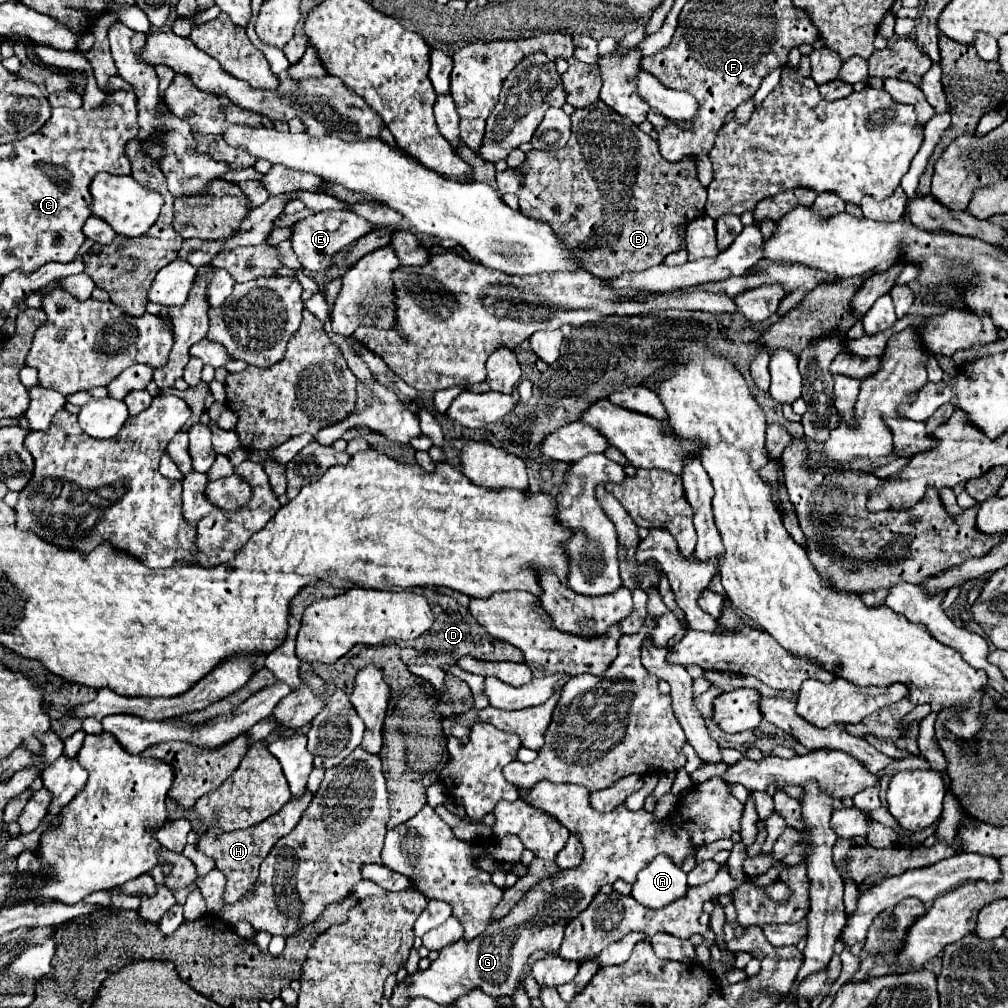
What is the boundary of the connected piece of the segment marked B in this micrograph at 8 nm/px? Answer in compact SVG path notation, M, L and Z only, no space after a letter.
M597 101L589 107L583 107L583 109L575 109L573 115L571 115L571 121L573 121L573 131L571 131L571 139L569 143L561 149L561 151L529 151L525 153L525 161L521 163L521 171L525 175L525 185L521 187L519 185L519 173L517 169L511 169L507 167L505 171L497 171L497 191L501 195L505 193L515 193L519 197L519 209L525 213L525 215L531 215L533 219L543 219L547 223L553 223L553 227L557 231L563 231L563 235L567 235L567 241L569 243L579 243L579 247L583 247L587 259L591 259L591 263L601 263L605 267L609 267L609 273L611 275L619 275L623 271L643 271L647 267L653 267L659 265L665 255L673 253L679 249L681 241L675 233L675 229L679 225L687 225L691 223L695 217L701 217L703 215L703 205L705 205L705 199L707 199L707 189L697 181L697 171L695 171L695 155L689 155L689 157L683 157L681 161L667 161L661 153L659 153L659 145L655 139L651 139L647 133L643 133L635 123L631 123L629 119L625 119L623 115L617 115L617 111L613 111L611 107L607 107L603 101Z

